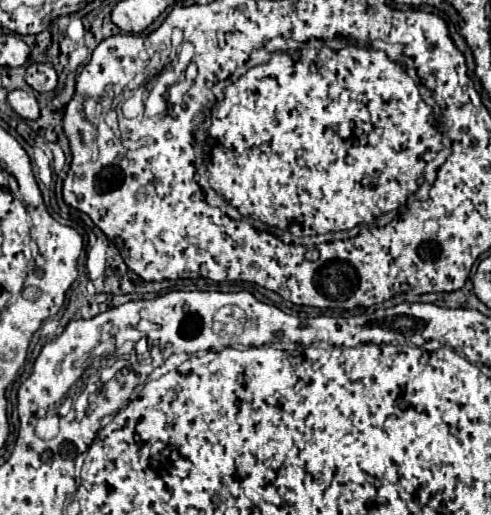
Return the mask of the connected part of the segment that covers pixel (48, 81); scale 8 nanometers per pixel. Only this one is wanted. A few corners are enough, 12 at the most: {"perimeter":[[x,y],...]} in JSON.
{"perimeter":[[30,64],[26,82],[36,92],[52,92],[58,84],[54,68]]}

